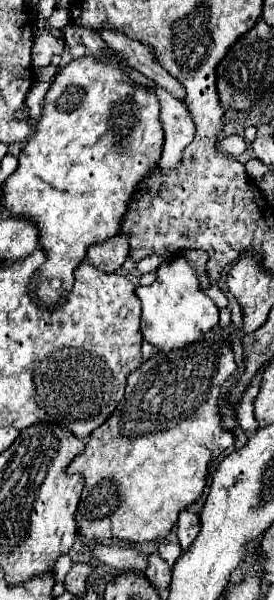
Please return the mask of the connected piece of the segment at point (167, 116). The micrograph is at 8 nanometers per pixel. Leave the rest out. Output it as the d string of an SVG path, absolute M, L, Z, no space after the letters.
M124 60L120 62L120 68L126 70L132 82L146 86L156 92L156 98L160 102L160 122L164 128L164 152L160 158L162 168L174 168L180 162L182 150L192 142L194 138L194 122L190 120L188 110L180 100L176 100L168 90L156 86L150 78L140 74L138 70L130 68Z

